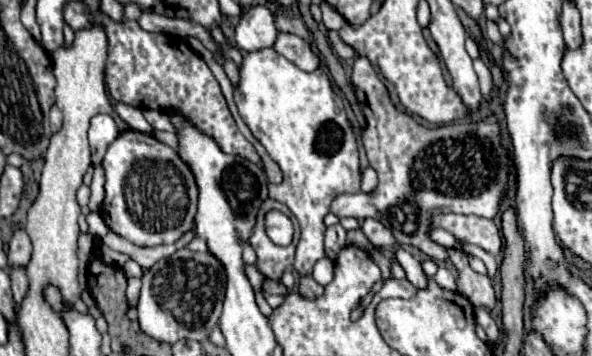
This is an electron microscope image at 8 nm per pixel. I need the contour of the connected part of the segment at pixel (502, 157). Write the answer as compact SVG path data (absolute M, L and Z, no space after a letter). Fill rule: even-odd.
M364 56L354 60L352 84L368 122L362 134L366 156L382 156L382 172L378 172L380 184L376 190L368 194L340 194L332 202L332 214L338 218L352 216L358 222L366 218L382 220L400 246L416 246L432 260L446 262L446 250L428 234L430 218L440 212L494 218L506 192L508 156L498 136L500 128L496 118L478 124L450 124L438 128L422 126L392 104L386 86Z

